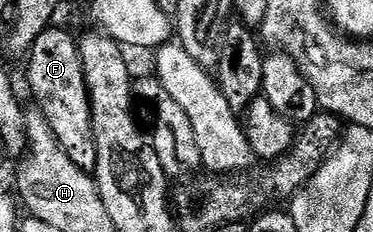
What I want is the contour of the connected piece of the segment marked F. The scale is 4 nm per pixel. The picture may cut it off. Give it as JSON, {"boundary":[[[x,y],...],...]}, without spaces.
{"boundary":[[[52,27],[35,40],[29,54],[31,66],[27,69],[27,81],[35,92],[38,108],[49,119],[59,142],[77,167],[94,171],[97,167],[97,143],[91,114],[91,100],[83,59],[79,54],[78,40],[63,29]]]}

